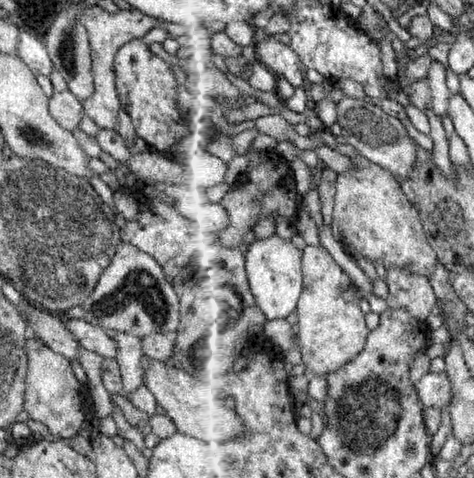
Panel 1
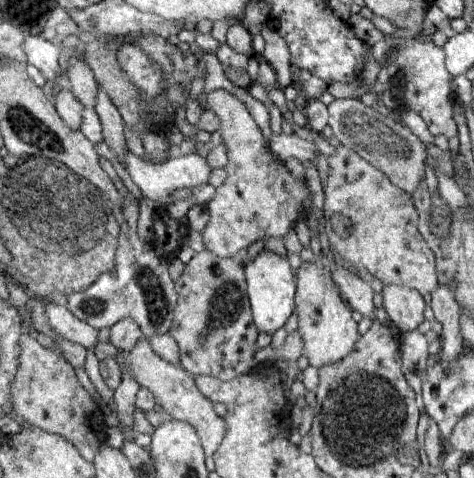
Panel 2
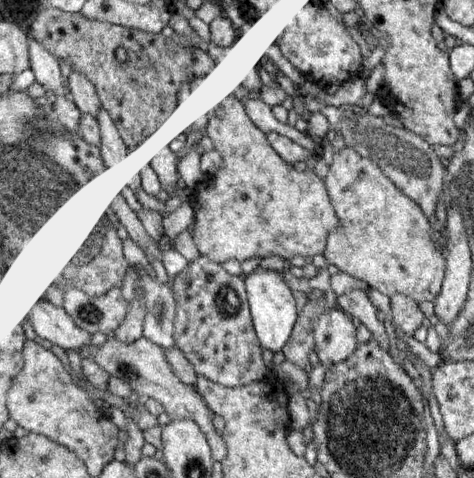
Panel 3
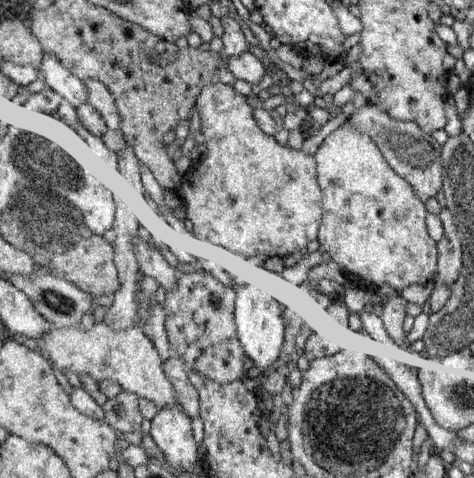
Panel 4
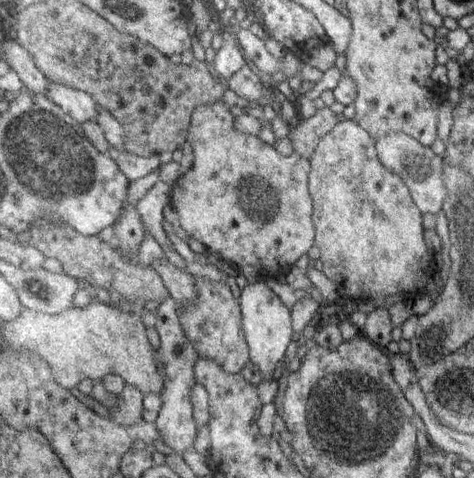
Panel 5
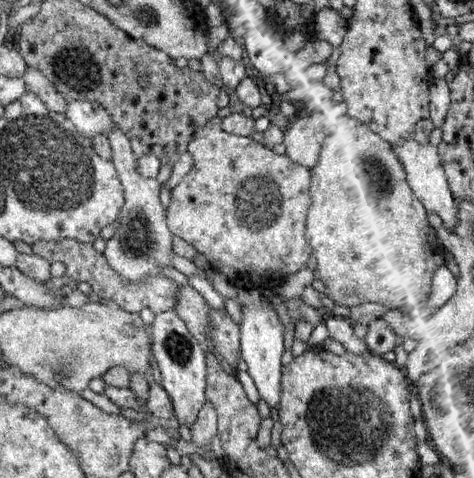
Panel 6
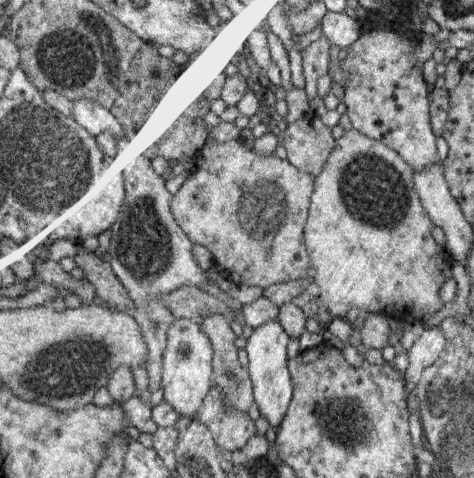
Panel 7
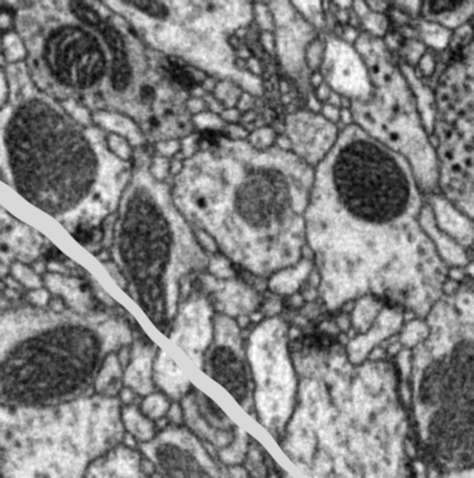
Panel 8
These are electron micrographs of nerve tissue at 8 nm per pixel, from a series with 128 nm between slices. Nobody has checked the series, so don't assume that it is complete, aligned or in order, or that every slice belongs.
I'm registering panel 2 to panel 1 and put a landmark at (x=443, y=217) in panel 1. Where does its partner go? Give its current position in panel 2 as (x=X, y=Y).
(x=444, y=222)

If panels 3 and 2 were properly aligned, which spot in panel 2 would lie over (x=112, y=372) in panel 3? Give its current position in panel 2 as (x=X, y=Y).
(x=105, y=365)

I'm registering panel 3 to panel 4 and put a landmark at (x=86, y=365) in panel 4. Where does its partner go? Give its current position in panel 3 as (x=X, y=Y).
(x=98, y=365)

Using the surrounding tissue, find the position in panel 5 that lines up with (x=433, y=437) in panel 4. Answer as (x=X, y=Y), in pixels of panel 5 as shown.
(x=436, y=435)

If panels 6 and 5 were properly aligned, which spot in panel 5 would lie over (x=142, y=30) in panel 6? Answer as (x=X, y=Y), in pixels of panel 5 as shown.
(x=138, y=28)

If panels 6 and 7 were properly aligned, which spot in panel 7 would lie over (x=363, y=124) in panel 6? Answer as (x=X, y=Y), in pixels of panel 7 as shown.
(x=370, y=135)

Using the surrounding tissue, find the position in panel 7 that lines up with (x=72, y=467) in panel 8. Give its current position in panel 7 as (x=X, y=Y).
(x=85, y=471)

